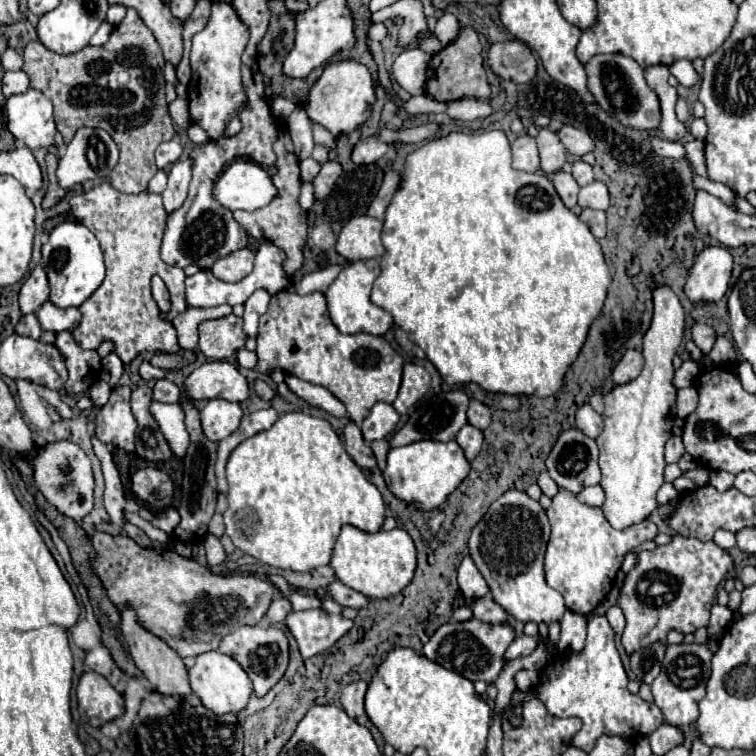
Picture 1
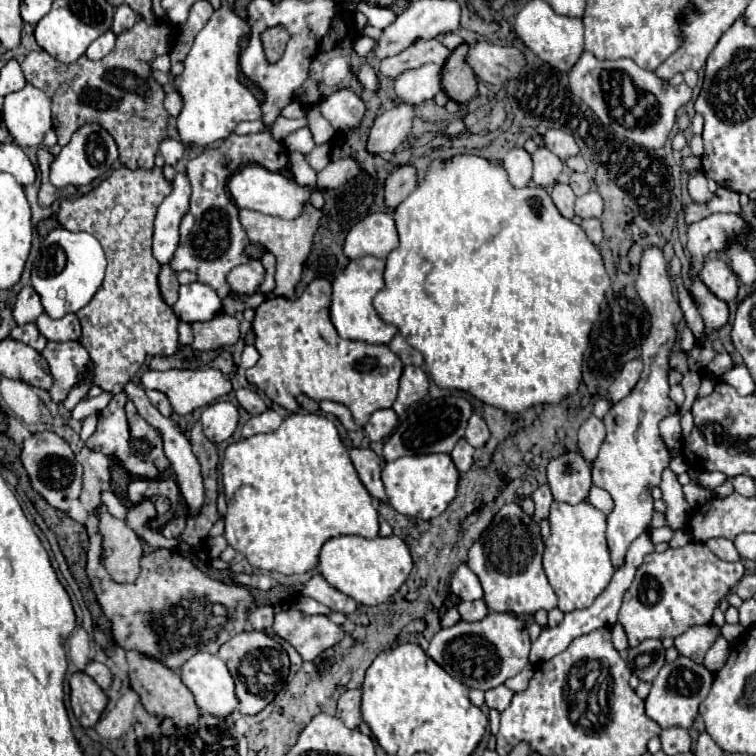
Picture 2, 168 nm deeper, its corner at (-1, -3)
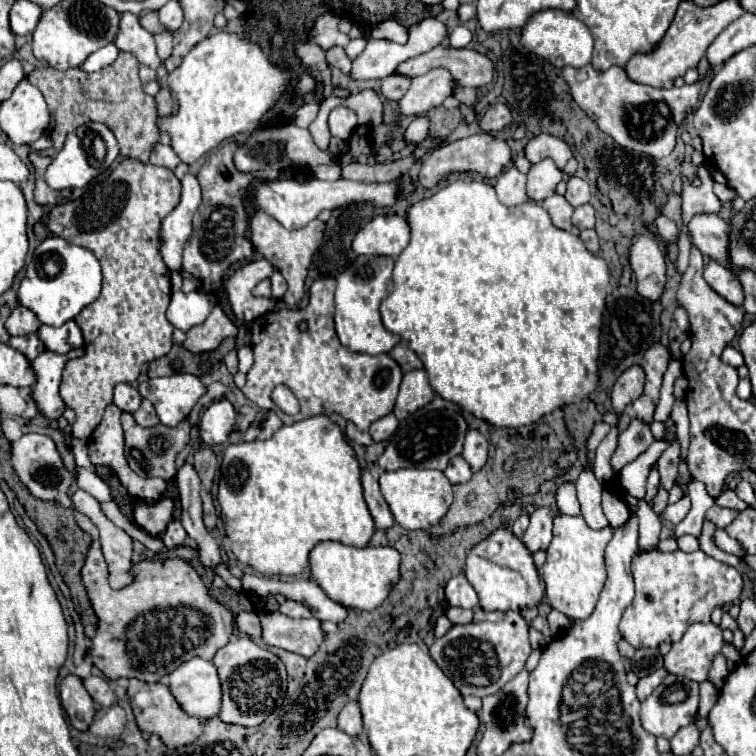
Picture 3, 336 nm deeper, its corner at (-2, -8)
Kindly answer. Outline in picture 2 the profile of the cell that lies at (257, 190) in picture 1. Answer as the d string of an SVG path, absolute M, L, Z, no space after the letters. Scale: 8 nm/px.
M246 165L240 171L236 171L228 179L228 191L240 209L252 209L252 211L276 215L282 219L294 219L296 215L300 215L302 205L310 197L310 191L306 187L300 187L298 183L290 181L286 175L272 173L260 165Z

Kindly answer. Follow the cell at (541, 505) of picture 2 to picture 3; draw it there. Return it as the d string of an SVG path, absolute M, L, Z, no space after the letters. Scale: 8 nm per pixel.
M537 508L531 516L529 528L523 534L521 542L525 544L525 548L535 554L539 550L547 550L549 542L551 542L551 528L553 528L553 518L549 516L547 508Z

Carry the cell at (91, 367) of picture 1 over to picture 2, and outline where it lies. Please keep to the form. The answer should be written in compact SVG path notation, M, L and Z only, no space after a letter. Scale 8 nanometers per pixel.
M48 341L42 355L46 357L54 377L50 395L56 403L62 403L70 393L70 389L74 389L74 385L78 385L86 377L90 363L88 351L78 341L66 343Z

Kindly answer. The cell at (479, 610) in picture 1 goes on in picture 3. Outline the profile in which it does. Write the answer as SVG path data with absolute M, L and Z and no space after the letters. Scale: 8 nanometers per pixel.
M447 608L447 618L449 618L451 624L469 624L473 620L473 610Z

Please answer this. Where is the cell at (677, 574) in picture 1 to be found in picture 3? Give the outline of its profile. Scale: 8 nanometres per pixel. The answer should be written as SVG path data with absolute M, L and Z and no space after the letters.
M641 550L631 560L635 600L625 610L619 630L635 648L657 648L661 642L677 642L693 622L709 622L715 606L733 604L743 588L741 574L705 552Z

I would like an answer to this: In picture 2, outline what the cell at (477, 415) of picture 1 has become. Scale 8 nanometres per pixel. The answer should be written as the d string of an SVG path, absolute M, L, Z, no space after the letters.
M474 413L468 421L468 429L466 429L466 441L472 443L472 447L484 447L486 441L490 439L490 431L488 431L488 425L486 421L482 419L482 415Z

